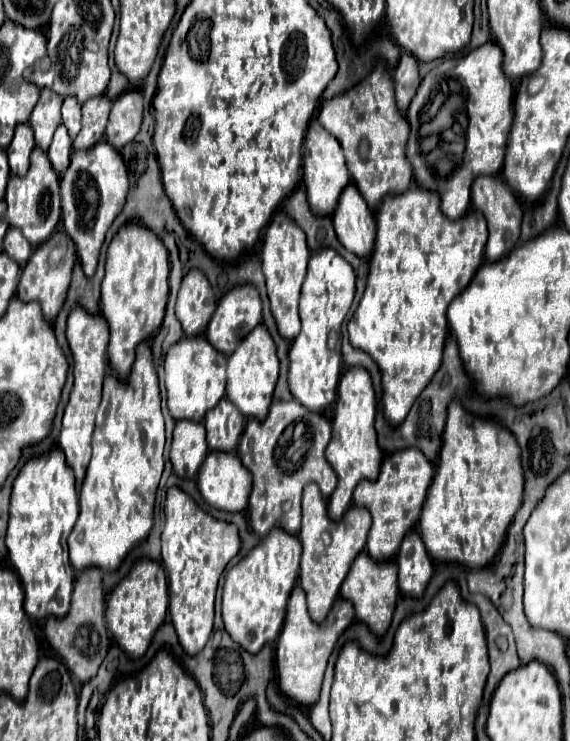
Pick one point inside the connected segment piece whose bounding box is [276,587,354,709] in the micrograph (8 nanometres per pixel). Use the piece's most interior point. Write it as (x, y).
(302, 650)

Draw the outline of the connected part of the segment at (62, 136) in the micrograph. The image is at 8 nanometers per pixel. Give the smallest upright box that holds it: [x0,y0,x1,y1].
[48,125,72,175]

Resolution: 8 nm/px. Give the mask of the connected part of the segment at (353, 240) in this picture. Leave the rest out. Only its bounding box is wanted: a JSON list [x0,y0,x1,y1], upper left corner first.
[332,185,374,257]

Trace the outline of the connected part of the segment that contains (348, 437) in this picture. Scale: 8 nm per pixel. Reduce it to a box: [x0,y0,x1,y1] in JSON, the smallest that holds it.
[326,367,382,521]

